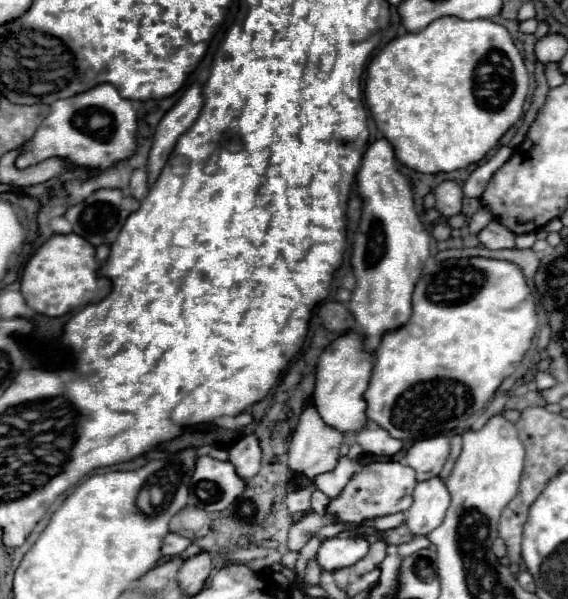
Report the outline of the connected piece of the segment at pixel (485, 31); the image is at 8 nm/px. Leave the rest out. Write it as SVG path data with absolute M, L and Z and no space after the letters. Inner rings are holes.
M440 18L440 20L434 20L430 26L426 26L422 32L418 34L404 34L400 38L394 38L392 42L388 42L368 64L368 72L366 72L366 88L364 88L364 96L366 96L366 104L370 108L370 114L374 118L374 122L377 127L377 138L388 138L394 148L396 148L396 158L416 170L416 172L424 172L424 174L434 174L434 172L452 172L452 170L462 170L462 168L468 168L470 164L482 160L496 144L498 140L508 132L508 128L522 118L524 114L524 100L526 100L526 94L528 94L528 72L526 72L526 66L522 62L522 56L520 52L516 50L508 30L500 24L494 24L492 20L462 20L462 18ZM492 52L502 52L504 62L500 62L500 66L480 66L480 62L490 56Z

